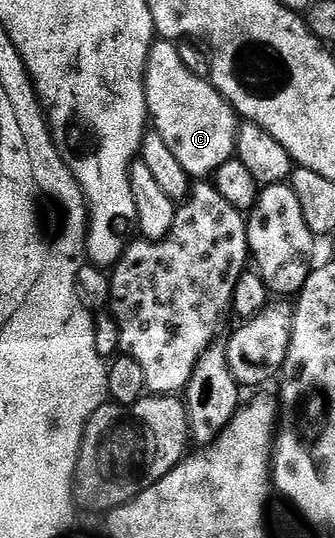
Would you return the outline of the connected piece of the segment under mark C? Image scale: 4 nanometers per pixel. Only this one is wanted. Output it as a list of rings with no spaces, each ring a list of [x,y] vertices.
[[[153,41],[152,51],[148,53],[148,69],[144,72],[144,91],[148,101],[148,118],[151,125],[166,140],[166,148],[174,152],[178,164],[186,168],[189,179],[204,180],[215,175],[216,170],[234,157],[236,152],[236,132],[238,115],[236,109],[224,99],[207,77],[199,78],[190,67],[184,63],[175,41]]]

